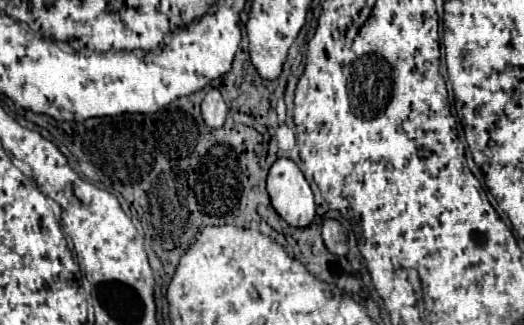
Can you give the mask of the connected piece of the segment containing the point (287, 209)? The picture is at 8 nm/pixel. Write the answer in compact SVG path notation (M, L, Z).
M278 158L268 172L268 194L274 210L296 228L316 218L316 204L310 184L290 158Z

